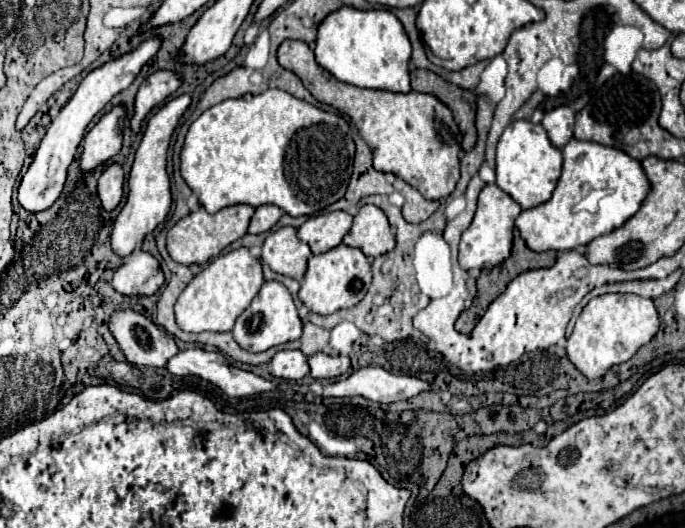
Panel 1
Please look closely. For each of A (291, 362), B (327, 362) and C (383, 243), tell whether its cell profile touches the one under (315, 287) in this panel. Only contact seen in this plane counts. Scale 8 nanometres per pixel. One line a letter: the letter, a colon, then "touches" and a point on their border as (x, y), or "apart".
A: apart
B: apart
C: touches (357, 248)

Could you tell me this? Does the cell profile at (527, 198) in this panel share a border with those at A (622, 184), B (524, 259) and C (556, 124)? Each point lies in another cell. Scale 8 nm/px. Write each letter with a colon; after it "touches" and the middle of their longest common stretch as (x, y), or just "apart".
A: touches (553, 189)
B: apart
C: touches (549, 138)

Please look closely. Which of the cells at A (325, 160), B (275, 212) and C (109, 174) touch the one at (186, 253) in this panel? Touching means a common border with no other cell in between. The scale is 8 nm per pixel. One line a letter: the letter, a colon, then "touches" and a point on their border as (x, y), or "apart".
A: touches (226, 206)
B: touches (250, 220)
C: apart

